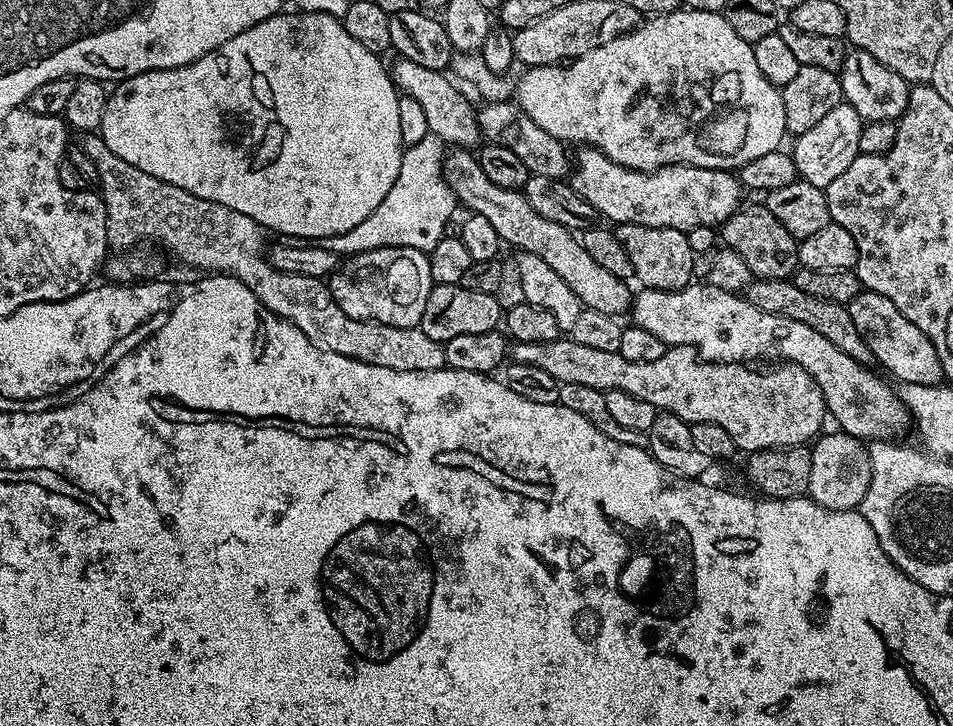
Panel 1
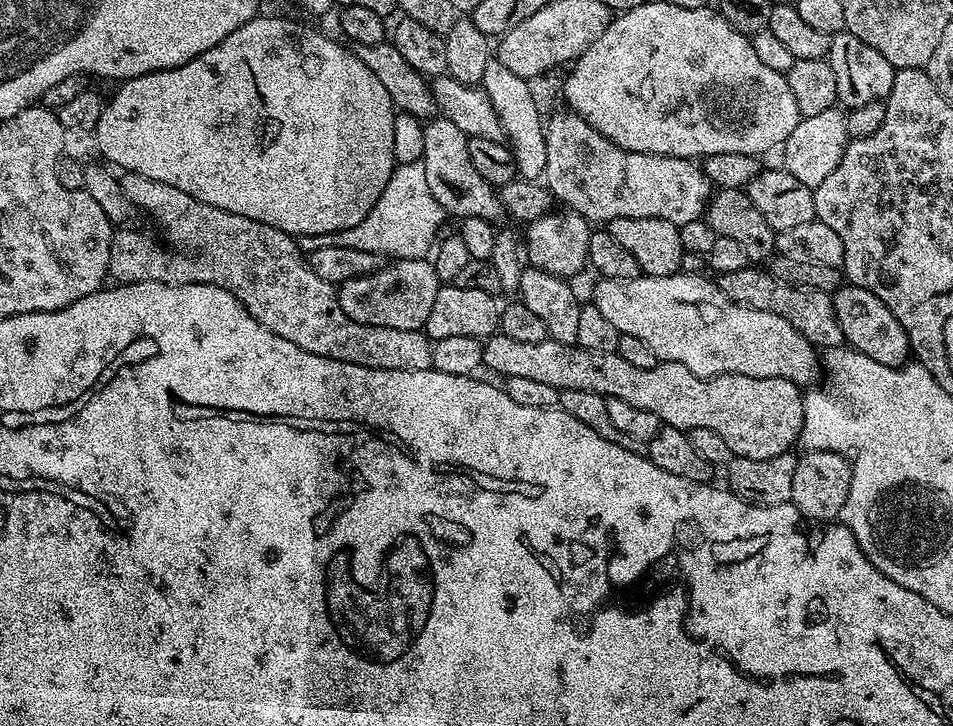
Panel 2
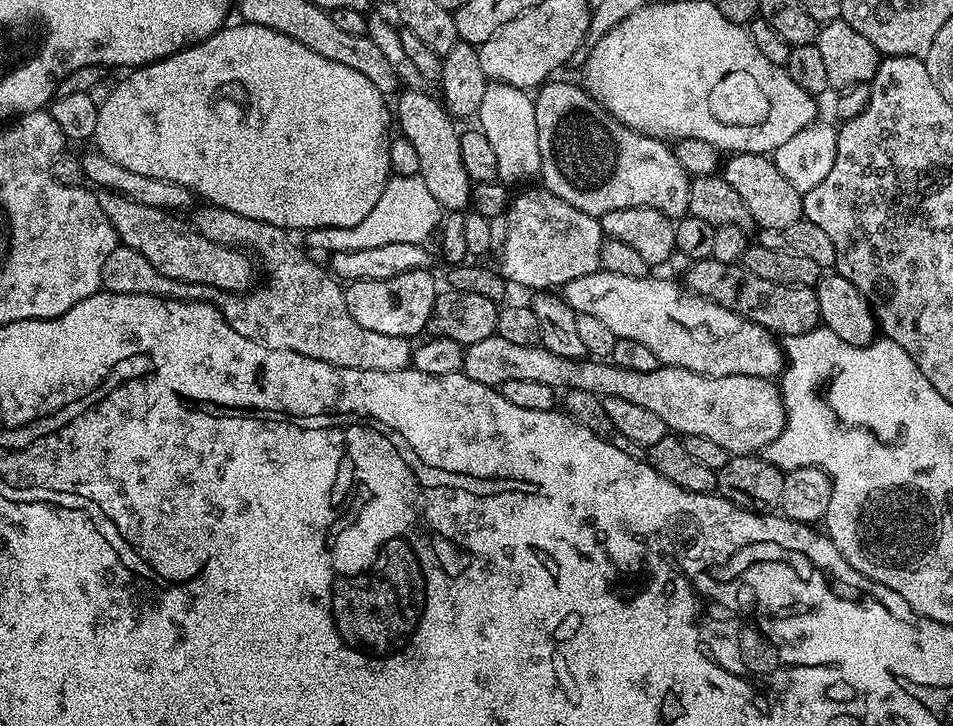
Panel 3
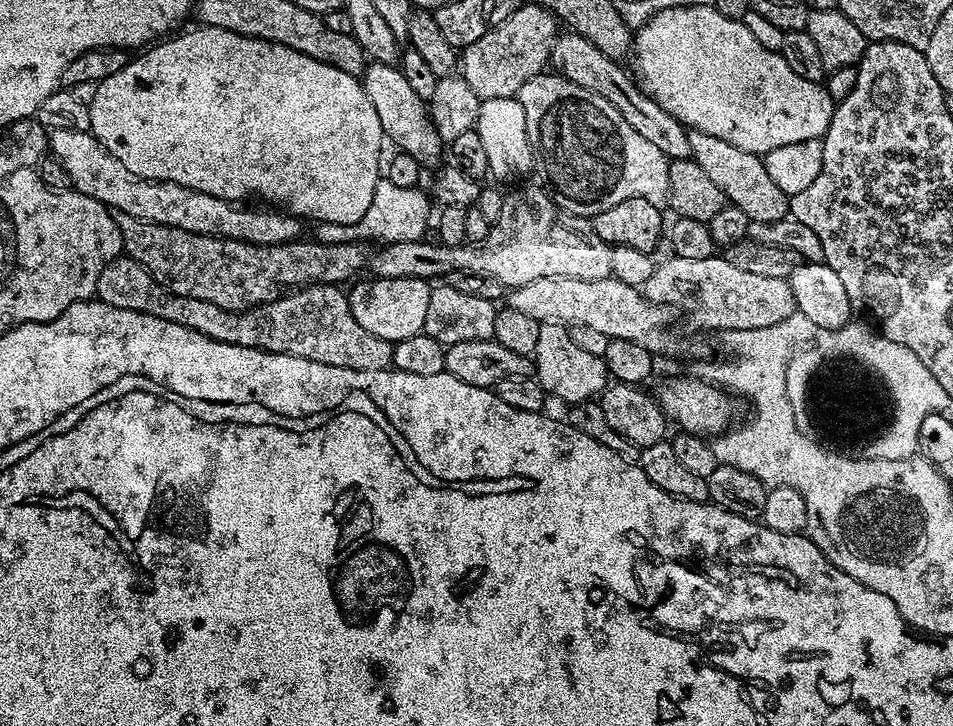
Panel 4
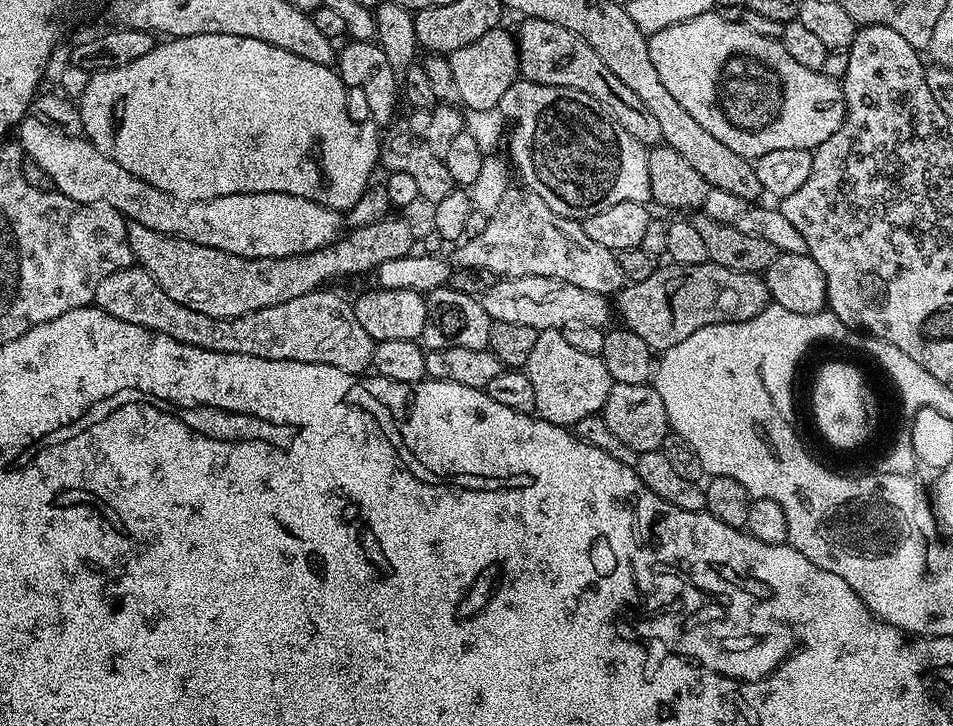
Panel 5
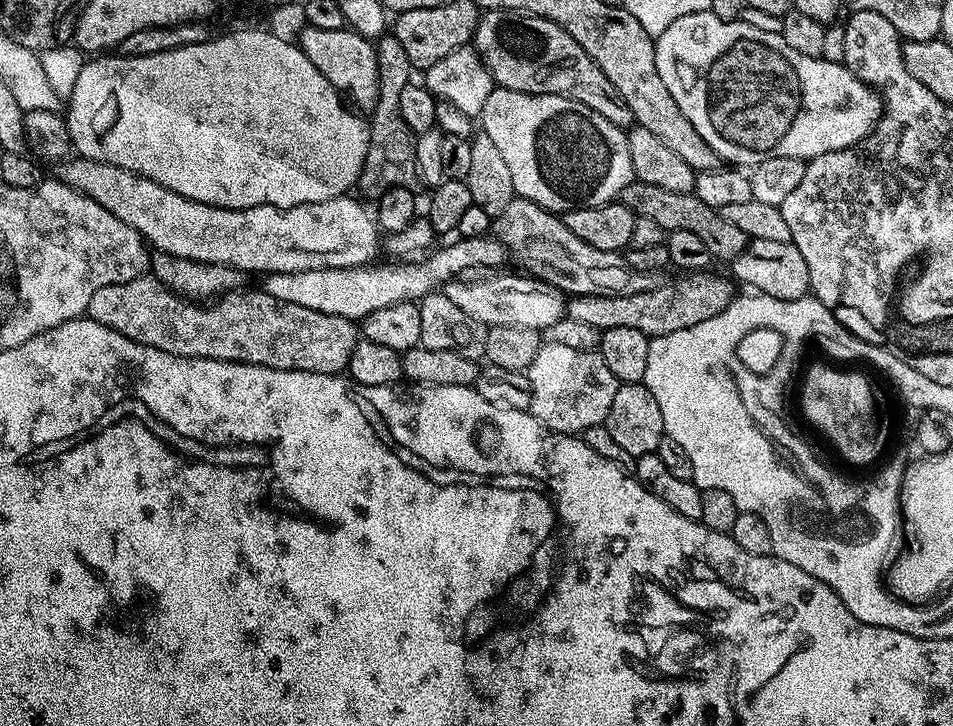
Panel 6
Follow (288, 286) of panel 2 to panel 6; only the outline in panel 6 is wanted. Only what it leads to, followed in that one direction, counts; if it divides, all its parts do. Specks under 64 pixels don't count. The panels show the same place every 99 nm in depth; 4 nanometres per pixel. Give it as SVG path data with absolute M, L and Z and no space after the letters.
M145 274L130 282L102 286L102 290L98 290L94 298L90 298L87 315L91 319L102 322L102 326L110 326L110 330L118 330L118 334L126 334L126 338L134 342L142 342L146 346L166 350L166 354L178 354L186 358L233 360L243 364L261 364L278 370L340 374L347 369L358 343L358 328L353 321L342 318L338 314L322 313L294 302L284 302L263 290L252 292L241 299L230 299L232 298L225 299L220 302L225 304L218 306L201 306L199 303L181 299L162 281L156 280L151 274Z

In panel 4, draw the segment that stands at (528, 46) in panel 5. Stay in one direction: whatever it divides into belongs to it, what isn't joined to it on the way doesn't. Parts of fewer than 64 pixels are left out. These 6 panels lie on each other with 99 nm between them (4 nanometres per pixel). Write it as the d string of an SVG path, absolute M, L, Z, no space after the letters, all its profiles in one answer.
M568 30L565 33L565 36L564 33L557 35L552 47L551 71L582 86L582 90L598 94L598 98L606 98L606 102L610 102L610 106L614 106L614 110L618 110L618 114L622 114L622 118L626 118L626 122L630 122L630 126L634 126L634 130L638 130L642 138L647 138L653 146L658 146L658 150L662 150L669 161L689 159L692 155L689 131L679 120L662 110L656 99L648 95L633 77L632 81L624 73L625 65L602 54L602 50L594 46L594 42L582 38L577 32Z

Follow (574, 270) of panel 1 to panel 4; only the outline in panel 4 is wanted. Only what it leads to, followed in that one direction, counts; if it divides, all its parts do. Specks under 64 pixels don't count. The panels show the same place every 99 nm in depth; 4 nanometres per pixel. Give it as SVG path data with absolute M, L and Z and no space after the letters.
M369 63L362 73L362 83L366 98L374 105L378 113L378 122L382 122L382 130L389 141L397 145L399 151L410 154L422 166L439 165L442 141L432 124L429 105L418 98L410 87L410 82L400 73L396 64Z

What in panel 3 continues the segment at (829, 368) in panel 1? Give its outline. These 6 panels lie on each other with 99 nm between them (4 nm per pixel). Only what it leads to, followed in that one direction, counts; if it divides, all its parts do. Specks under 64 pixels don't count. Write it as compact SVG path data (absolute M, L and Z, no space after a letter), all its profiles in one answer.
M598 271L586 274L586 278L574 278L574 282L566 282L562 289L562 298L578 314L594 314L607 328L614 330L617 338L630 338L634 342L642 342L648 347L661 365L669 368L681 368L696 372L700 376L753 376L763 380L779 377L786 367L786 357L781 341L767 328L750 322L742 314L734 310L726 310L726 306L718 306L718 302L707 300L697 292L689 290L683 283L675 284L675 279L659 280L655 274L642 278L625 278L623 274L610 274Z

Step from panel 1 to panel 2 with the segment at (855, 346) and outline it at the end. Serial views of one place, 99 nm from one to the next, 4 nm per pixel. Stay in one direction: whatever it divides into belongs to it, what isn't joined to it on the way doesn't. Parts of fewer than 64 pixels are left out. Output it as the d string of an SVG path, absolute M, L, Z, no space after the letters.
M749 266L733 272L721 272L718 283L722 294L742 306L750 306L754 310L766 310L770 314L778 314L778 318L786 318L802 338L806 338L817 349L827 350L839 348L844 344L842 326L838 326L838 318L832 309L832 297L822 290L813 288L795 288L772 276L771 271L764 272L760 266Z

